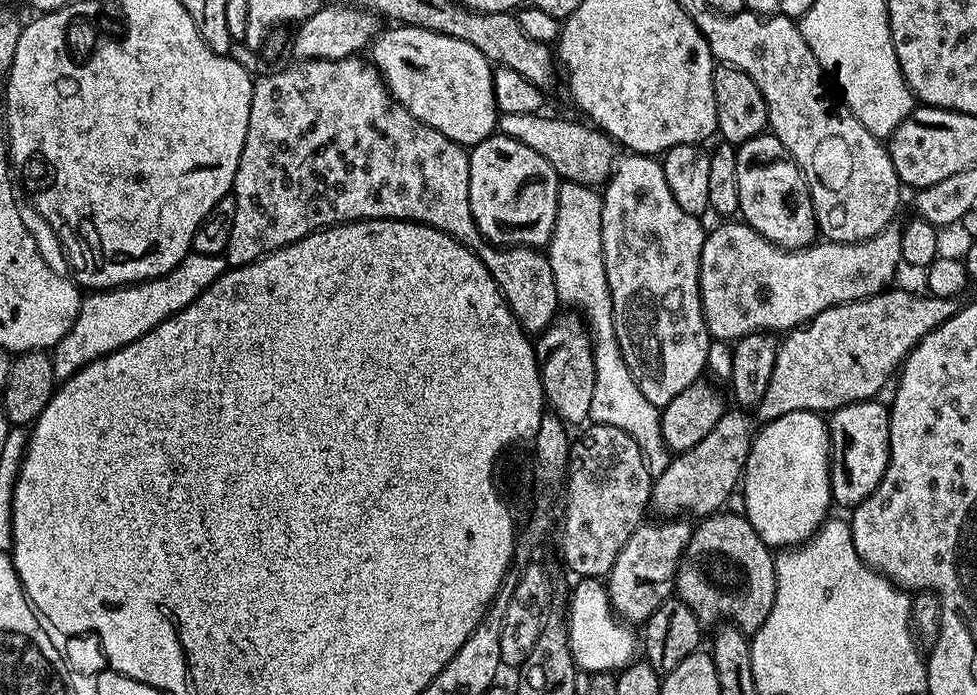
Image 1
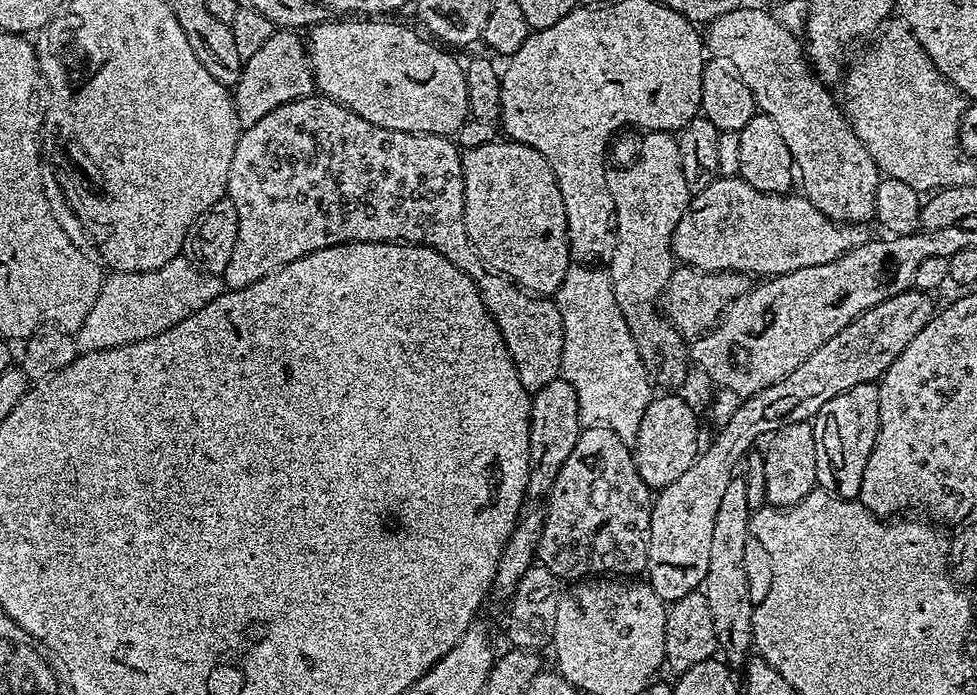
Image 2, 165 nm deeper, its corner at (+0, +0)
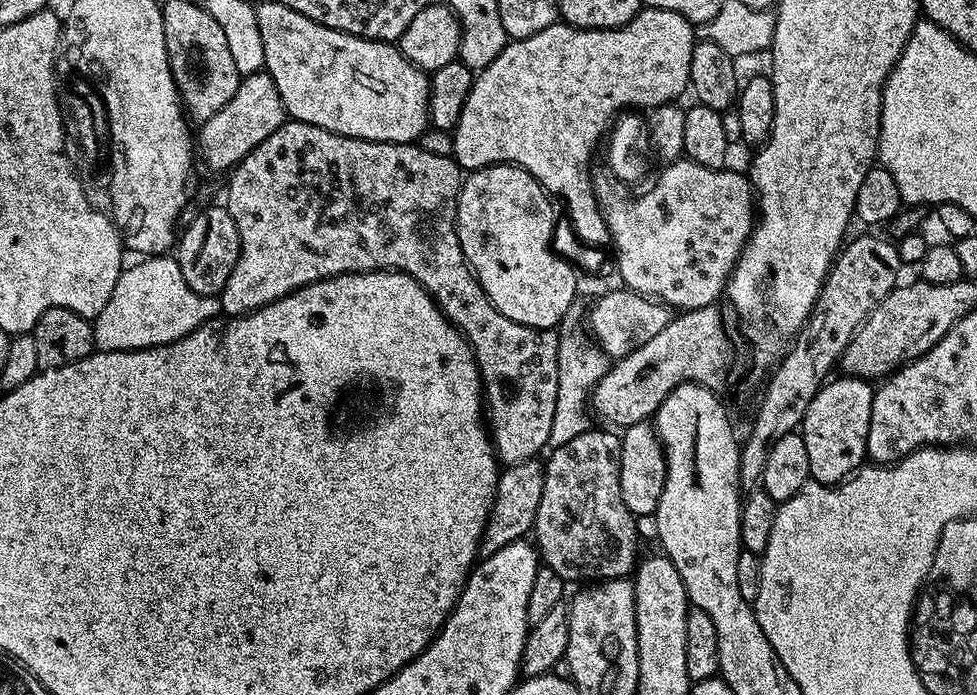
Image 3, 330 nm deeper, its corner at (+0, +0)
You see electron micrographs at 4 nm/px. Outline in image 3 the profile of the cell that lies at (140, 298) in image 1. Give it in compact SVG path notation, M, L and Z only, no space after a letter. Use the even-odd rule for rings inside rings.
M175 255L149 256L136 263L140 264L129 263L121 271L114 286L114 294L110 294L110 302L106 302L99 316L95 317L94 344L99 351L135 352L138 348L156 348L160 344L173 344L175 340L181 340L186 334L198 330L208 321L221 315L217 297L203 296L186 286L186 278L182 278L182 270Z

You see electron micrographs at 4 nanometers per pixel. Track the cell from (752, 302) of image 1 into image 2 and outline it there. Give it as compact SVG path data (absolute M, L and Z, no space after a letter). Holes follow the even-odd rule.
M687 266L673 267L672 277L664 288L662 315L681 336L695 338L716 327L724 309L728 308L746 290L745 273L698 272Z

